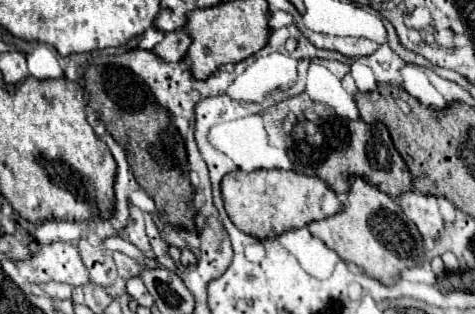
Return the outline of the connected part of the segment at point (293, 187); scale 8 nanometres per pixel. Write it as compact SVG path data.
M234 170L220 184L224 208L230 220L246 234L256 238L278 236L286 228L302 228L312 220L322 220L342 210L340 198L316 176L304 176L294 170Z

